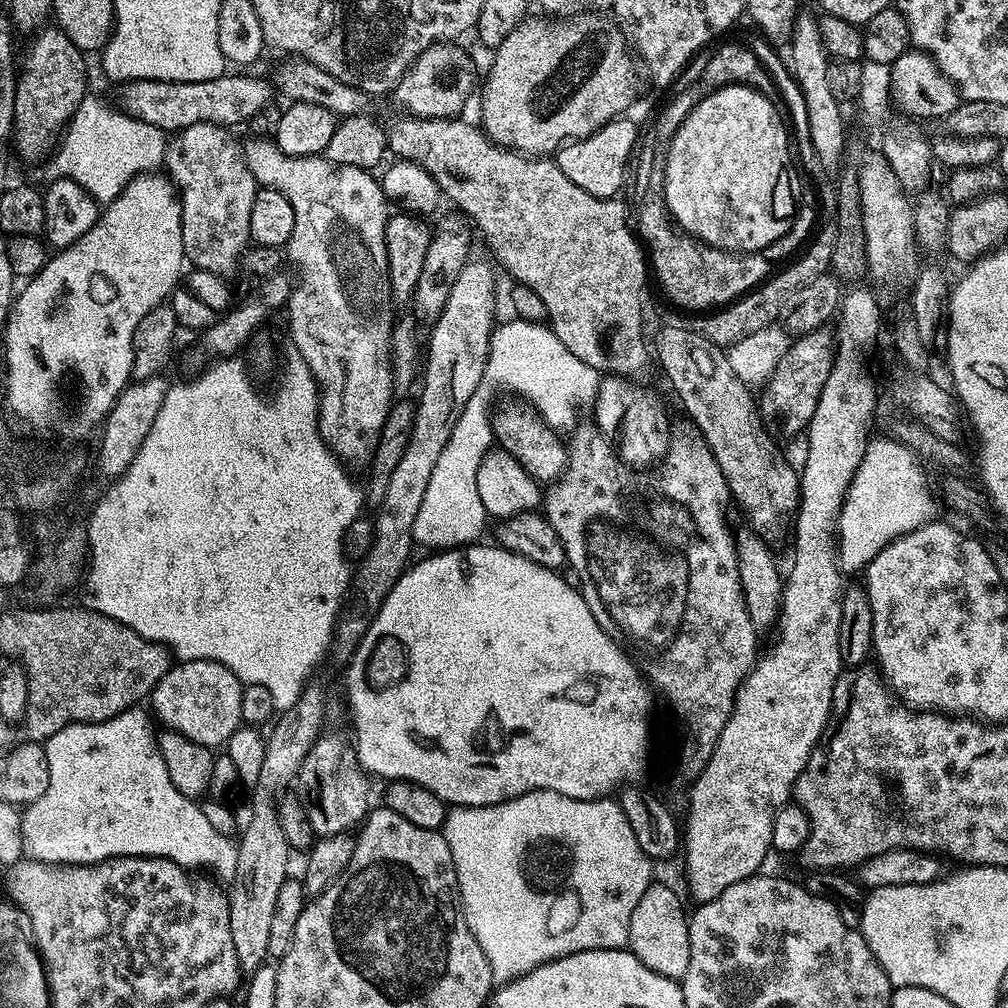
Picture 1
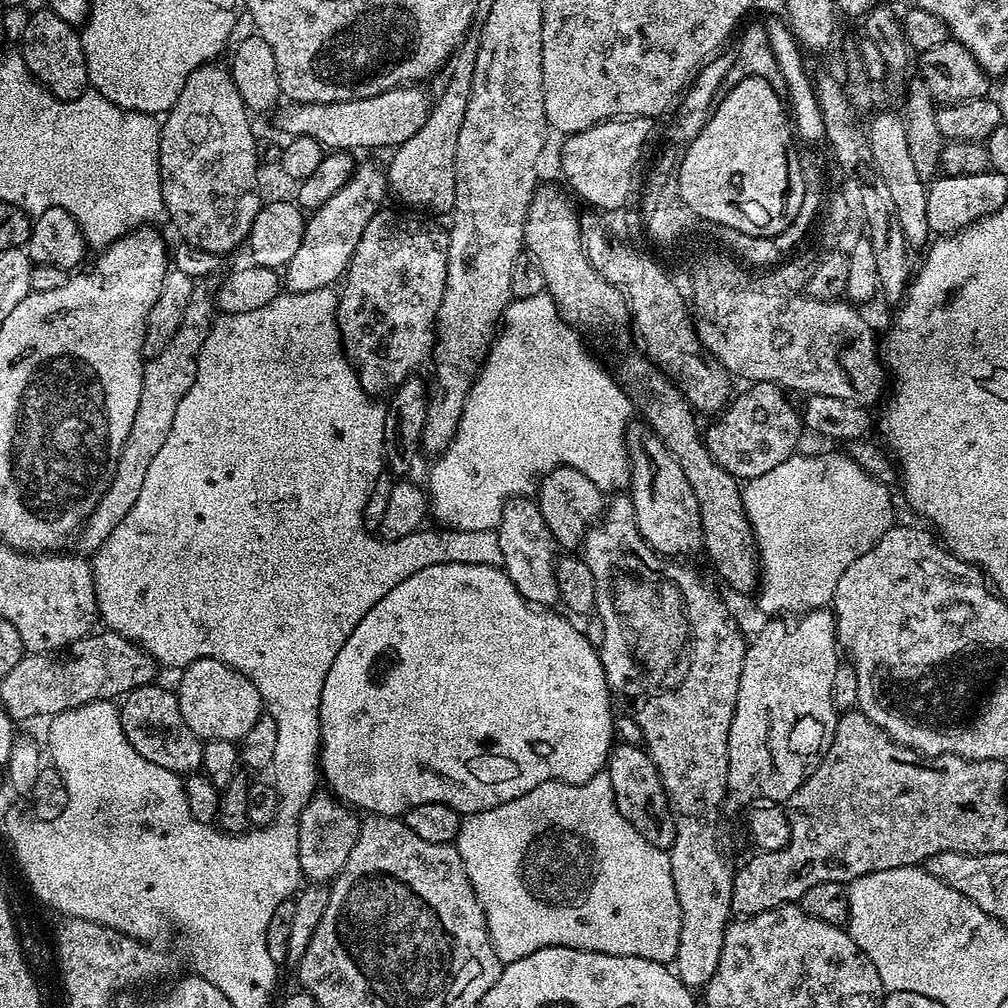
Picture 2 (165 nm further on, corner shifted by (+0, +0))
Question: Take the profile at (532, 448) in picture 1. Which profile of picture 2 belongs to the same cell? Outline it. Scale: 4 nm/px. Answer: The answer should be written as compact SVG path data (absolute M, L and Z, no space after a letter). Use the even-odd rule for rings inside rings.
M557 468L556 471L541 476L534 499L542 510L542 518L546 518L546 526L550 526L553 540L564 550L576 550L581 547L584 537L603 517L606 507L605 493L576 468Z

